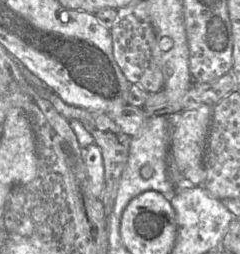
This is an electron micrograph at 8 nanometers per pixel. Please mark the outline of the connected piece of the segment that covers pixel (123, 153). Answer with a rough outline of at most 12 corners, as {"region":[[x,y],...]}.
{"region":[[37,89],[66,119],[78,120],[103,157],[100,200],[113,210],[132,137],[106,113],[70,105]]}

